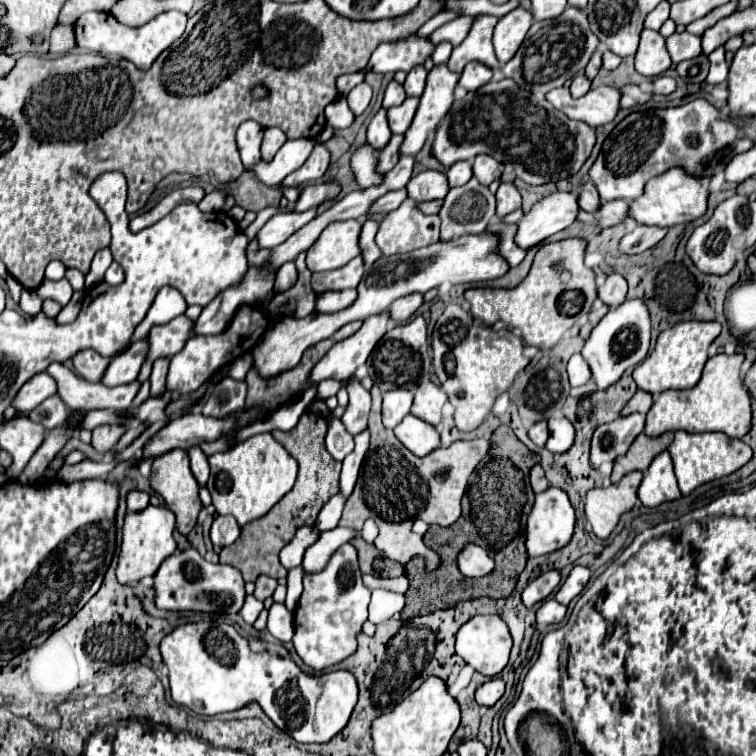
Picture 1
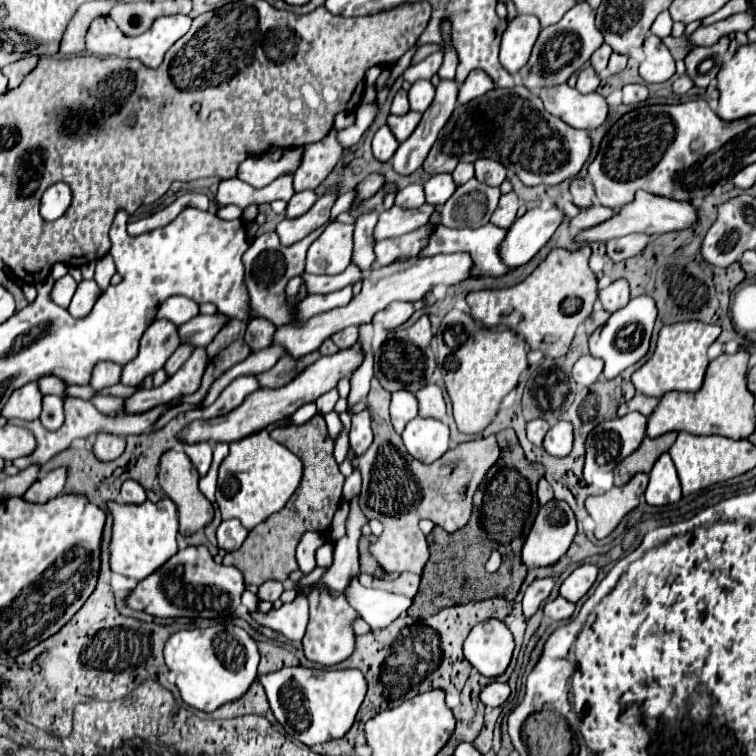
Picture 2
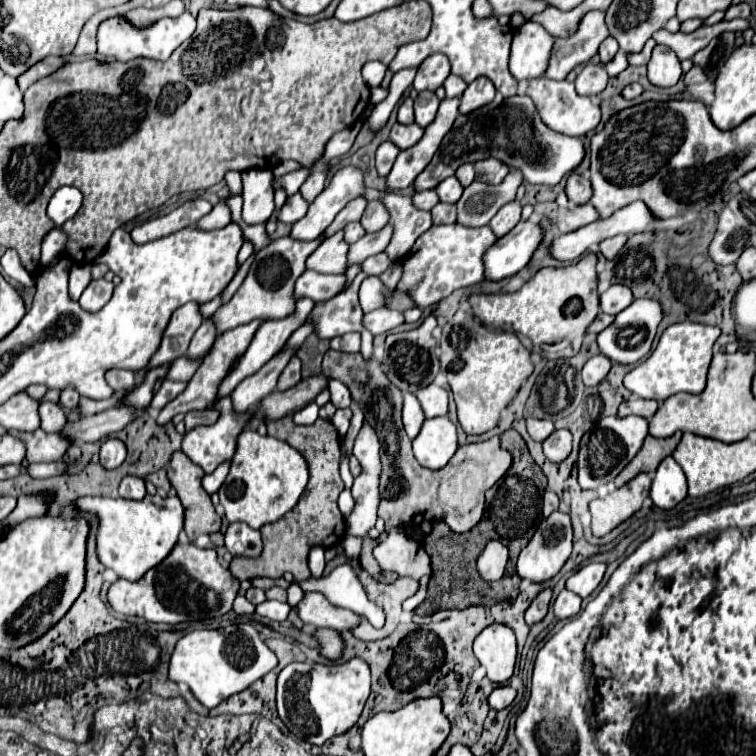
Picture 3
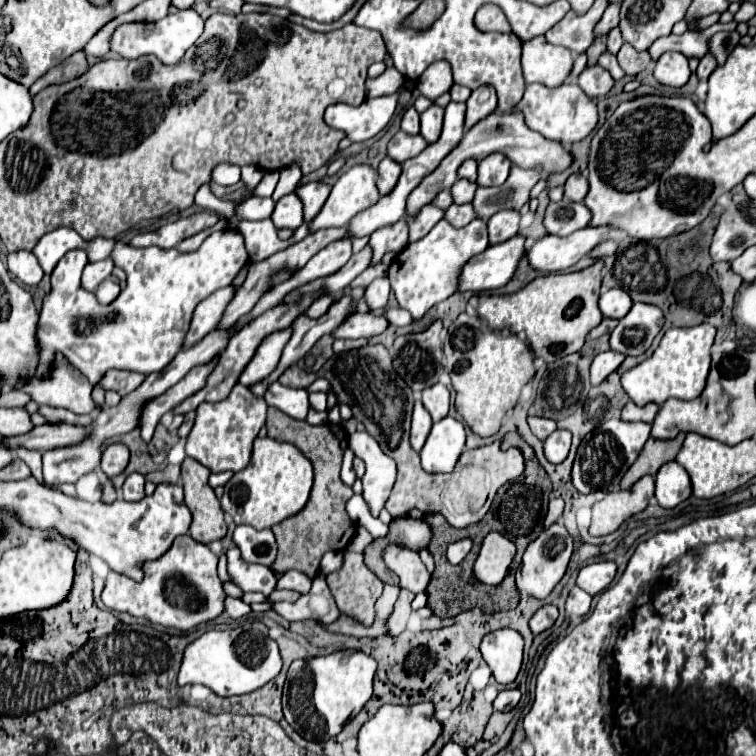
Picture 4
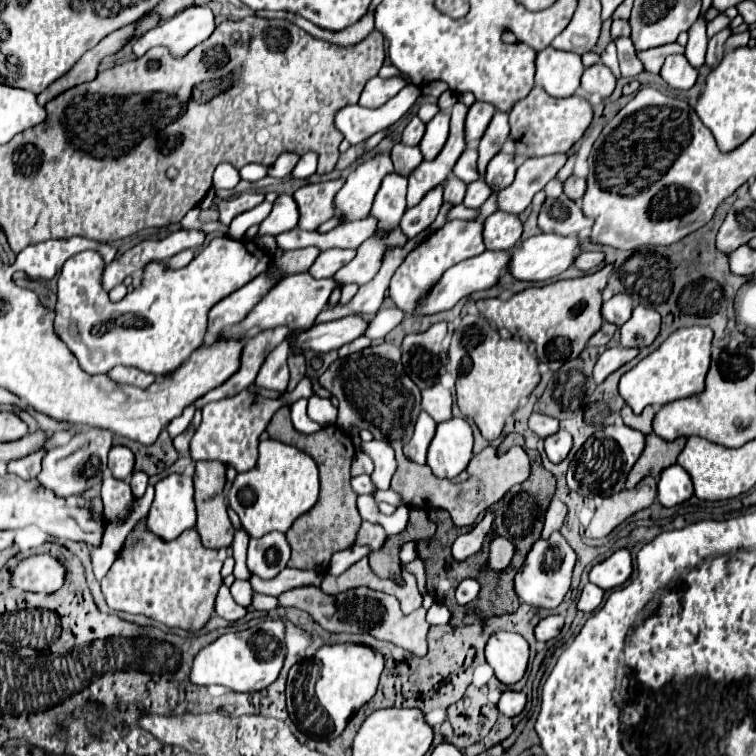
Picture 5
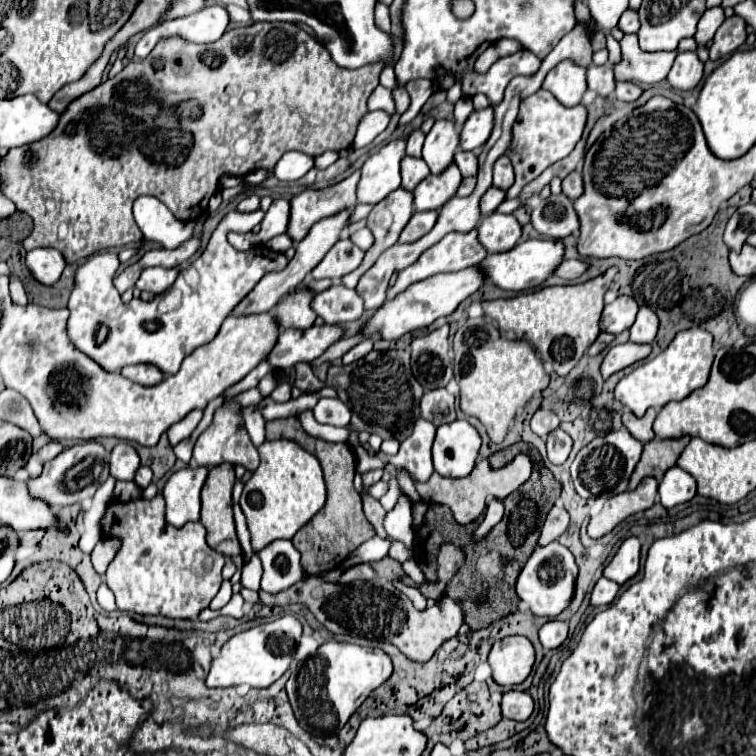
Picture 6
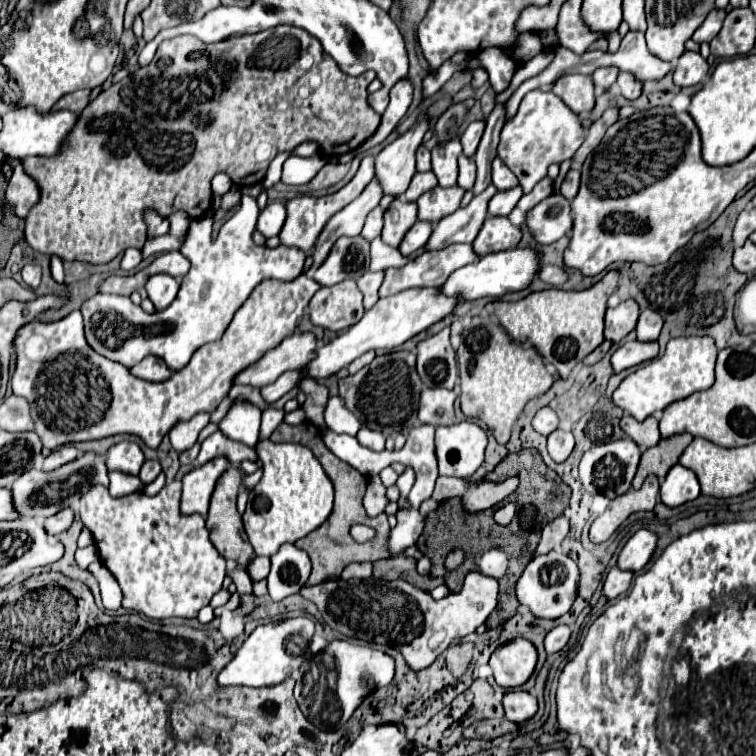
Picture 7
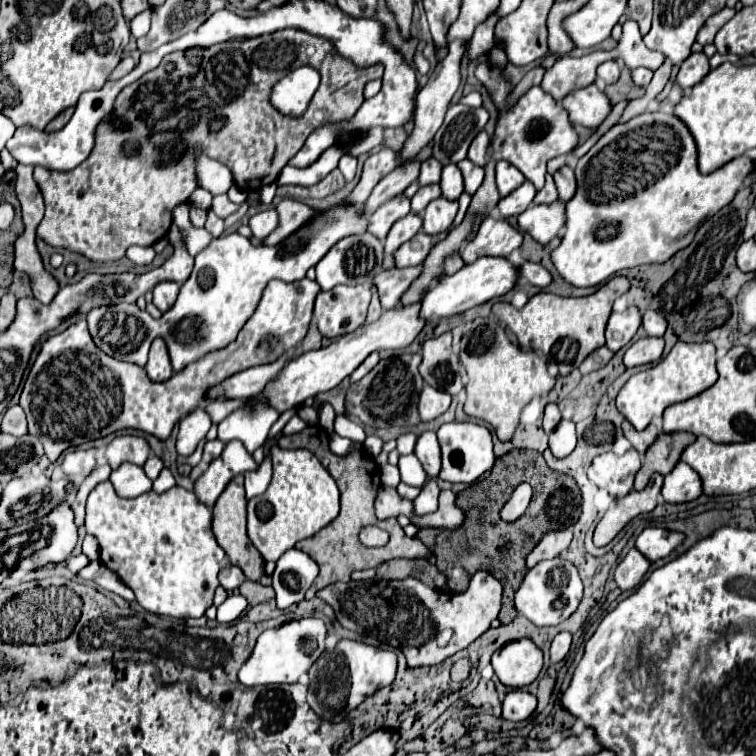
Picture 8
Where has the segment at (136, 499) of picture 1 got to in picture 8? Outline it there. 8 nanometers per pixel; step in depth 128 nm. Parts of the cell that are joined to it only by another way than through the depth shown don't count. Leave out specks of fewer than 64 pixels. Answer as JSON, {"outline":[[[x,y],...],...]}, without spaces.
{"outline":[[[150,456],[142,468],[144,468],[144,472],[146,472],[146,476],[150,480],[156,480],[158,474],[160,474],[160,470],[164,468],[164,464],[162,464],[162,460],[158,456]]]}

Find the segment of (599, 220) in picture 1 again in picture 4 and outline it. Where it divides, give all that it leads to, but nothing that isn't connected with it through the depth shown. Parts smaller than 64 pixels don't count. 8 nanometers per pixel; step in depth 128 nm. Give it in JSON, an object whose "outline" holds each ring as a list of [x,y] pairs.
{"outline":[[[562,198],[560,202],[550,202],[544,214],[544,228],[548,234],[556,236],[568,236],[582,228],[594,228],[590,226],[590,210],[586,210],[584,204],[570,202],[568,198]]]}

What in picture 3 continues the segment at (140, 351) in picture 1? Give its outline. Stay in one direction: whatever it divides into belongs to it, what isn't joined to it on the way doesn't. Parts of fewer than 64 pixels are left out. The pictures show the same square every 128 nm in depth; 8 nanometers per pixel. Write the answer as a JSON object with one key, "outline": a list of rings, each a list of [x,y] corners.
{"outline":[[[188,302],[186,306],[180,306],[174,312],[174,318],[170,318],[170,326],[166,328],[166,334],[162,338],[162,346],[160,346],[158,354],[154,354],[154,362],[150,362],[150,366],[146,370],[172,362],[180,356],[186,356],[190,340],[204,320],[200,306],[202,304],[198,304],[198,302]]]}

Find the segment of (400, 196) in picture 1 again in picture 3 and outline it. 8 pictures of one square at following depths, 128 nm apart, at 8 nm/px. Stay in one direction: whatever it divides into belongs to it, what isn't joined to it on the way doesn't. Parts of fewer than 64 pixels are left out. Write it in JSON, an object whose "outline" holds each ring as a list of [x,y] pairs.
{"outline":[[[434,190],[416,192],[416,194],[412,196],[412,200],[414,200],[414,206],[418,206],[420,210],[432,210],[432,208],[440,202],[440,198],[438,198],[438,194],[436,194]]]}

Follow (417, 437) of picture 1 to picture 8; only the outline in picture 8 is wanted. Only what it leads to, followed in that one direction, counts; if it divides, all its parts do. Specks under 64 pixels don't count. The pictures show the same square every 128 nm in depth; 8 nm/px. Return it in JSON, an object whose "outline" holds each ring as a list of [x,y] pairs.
{"outline":[[[450,422],[442,424],[438,430],[438,440],[442,448],[442,468],[440,478],[446,482],[464,482],[474,484],[484,472],[492,470],[496,462],[492,434],[486,426],[472,424],[472,422]]]}

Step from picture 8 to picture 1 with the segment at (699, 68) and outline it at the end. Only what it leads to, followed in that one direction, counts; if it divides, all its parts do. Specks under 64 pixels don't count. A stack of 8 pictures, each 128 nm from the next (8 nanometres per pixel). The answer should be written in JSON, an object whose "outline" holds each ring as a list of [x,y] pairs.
{"outline":[[[644,30],[636,52],[636,72],[642,76],[662,76],[672,66],[664,38],[654,30]]]}

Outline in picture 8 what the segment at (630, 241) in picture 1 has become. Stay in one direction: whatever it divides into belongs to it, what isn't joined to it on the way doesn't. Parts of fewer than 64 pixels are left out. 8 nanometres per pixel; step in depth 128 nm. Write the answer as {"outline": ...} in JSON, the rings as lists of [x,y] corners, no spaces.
{"outline":[[[524,260],[524,262],[518,266],[518,276],[524,278],[528,284],[538,286],[538,288],[544,288],[544,286],[548,286],[548,284],[552,282],[550,272],[548,272],[544,266],[534,264],[534,262],[530,262],[530,260]]]}

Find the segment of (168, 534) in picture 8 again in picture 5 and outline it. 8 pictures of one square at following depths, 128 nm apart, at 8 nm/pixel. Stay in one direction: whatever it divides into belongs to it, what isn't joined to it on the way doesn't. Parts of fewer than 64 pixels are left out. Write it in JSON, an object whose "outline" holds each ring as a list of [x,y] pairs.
{"outline":[[[142,518],[134,530],[128,534],[126,544],[110,568],[110,572],[102,578],[102,594],[108,602],[108,606],[114,608],[132,608],[130,614],[144,614],[152,620],[158,620],[172,628],[184,628],[184,630],[200,630],[214,610],[214,600],[218,594],[218,588],[222,586],[222,562],[218,560],[218,552],[204,548],[200,542],[200,534],[196,528],[190,528],[182,532],[176,540],[162,540],[154,532],[146,528],[146,518]]]}

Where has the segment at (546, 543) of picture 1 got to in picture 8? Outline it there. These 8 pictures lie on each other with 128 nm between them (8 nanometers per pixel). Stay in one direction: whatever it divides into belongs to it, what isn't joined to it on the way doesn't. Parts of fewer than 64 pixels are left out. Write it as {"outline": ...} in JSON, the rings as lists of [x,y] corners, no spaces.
{"outline":[[[562,558],[546,560],[528,570],[522,580],[522,586],[516,590],[516,610],[528,620],[534,620],[536,626],[556,626],[570,618],[582,600],[582,580],[572,562]]]}

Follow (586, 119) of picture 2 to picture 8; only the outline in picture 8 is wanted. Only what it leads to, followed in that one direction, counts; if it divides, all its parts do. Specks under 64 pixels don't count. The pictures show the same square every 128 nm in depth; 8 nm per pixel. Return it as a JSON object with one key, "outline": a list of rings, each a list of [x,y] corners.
{"outline":[[[480,62],[476,66],[476,78],[482,82],[486,92],[490,94],[496,110],[498,110],[498,120],[496,120],[496,134],[492,138],[494,150],[500,154],[502,160],[514,164],[526,180],[530,180],[538,190],[544,186],[544,176],[546,176],[546,164],[554,156],[568,154],[572,148],[578,144],[578,136],[574,126],[568,120],[566,110],[562,104],[558,104],[550,94],[546,94],[540,86],[530,88],[524,96],[516,100],[516,104],[508,104],[510,92],[514,90],[510,78],[504,74],[504,68],[492,64],[492,62]]]}

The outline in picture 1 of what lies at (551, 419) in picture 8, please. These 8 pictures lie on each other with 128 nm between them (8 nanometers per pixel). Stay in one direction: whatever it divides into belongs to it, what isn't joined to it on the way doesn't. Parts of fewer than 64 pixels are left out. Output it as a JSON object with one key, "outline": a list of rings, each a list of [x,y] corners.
{"outline":[[[544,420],[532,424],[530,430],[528,430],[528,436],[530,436],[530,440],[532,440],[536,446],[542,448],[542,446],[546,444],[546,440],[548,440],[548,424],[546,424]]]}

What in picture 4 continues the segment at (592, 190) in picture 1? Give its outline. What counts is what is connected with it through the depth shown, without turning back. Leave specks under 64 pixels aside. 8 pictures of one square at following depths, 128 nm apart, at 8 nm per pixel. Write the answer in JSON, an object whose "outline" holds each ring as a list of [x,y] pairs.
{"outline":[[[572,174],[564,184],[564,196],[568,196],[572,202],[582,202],[588,194],[588,180],[582,174]]]}

